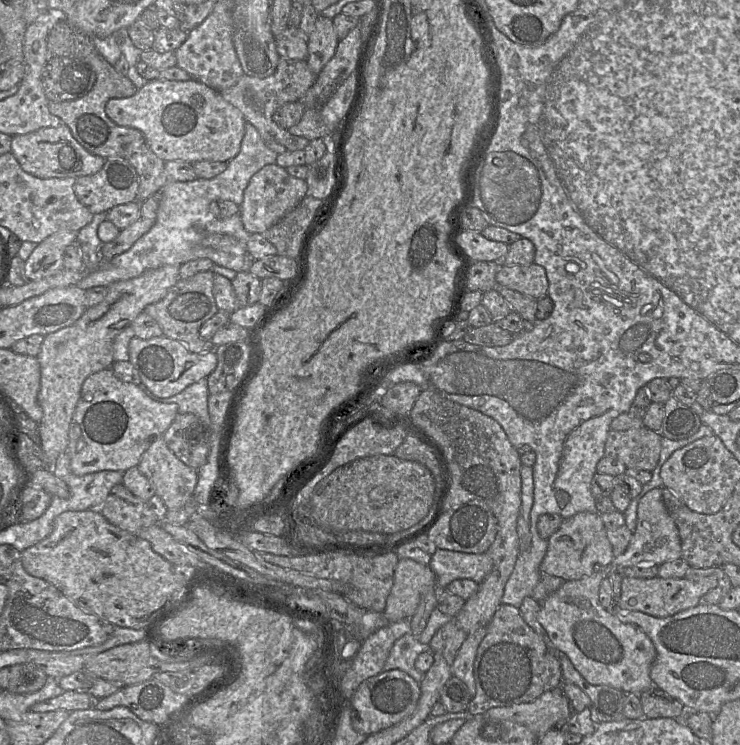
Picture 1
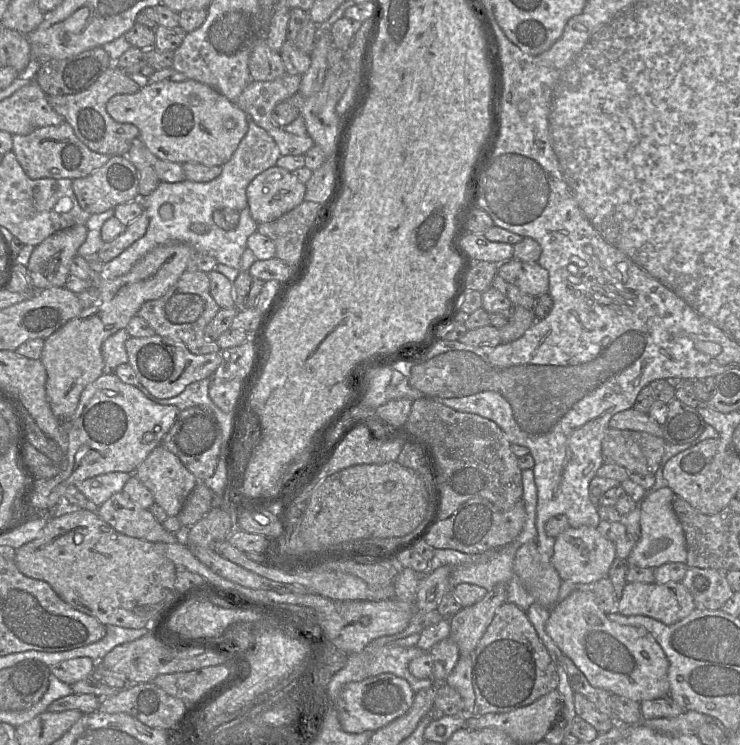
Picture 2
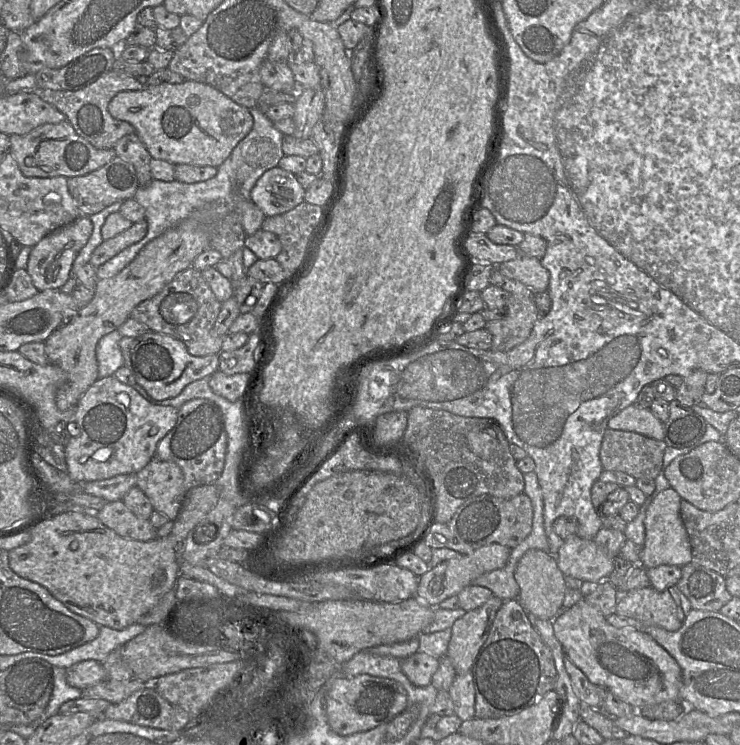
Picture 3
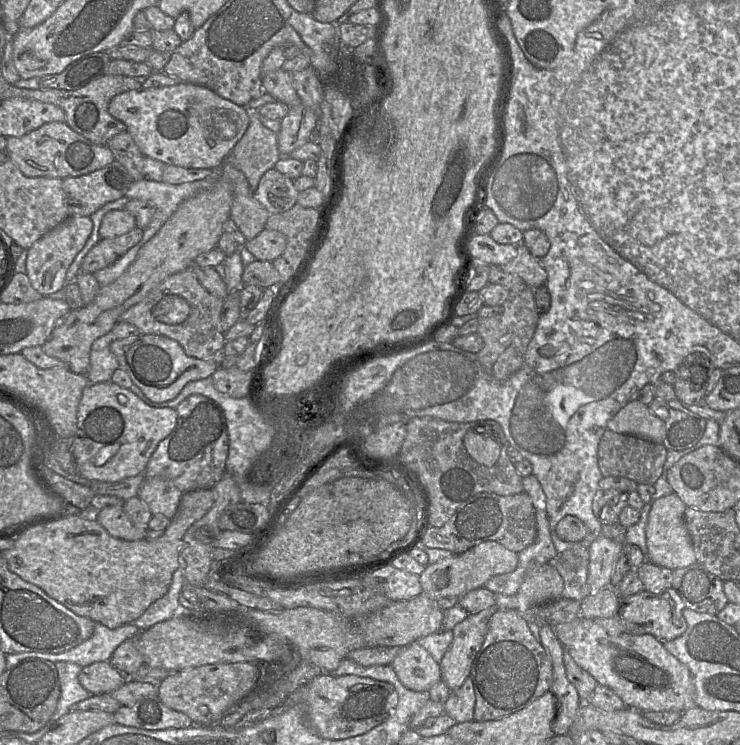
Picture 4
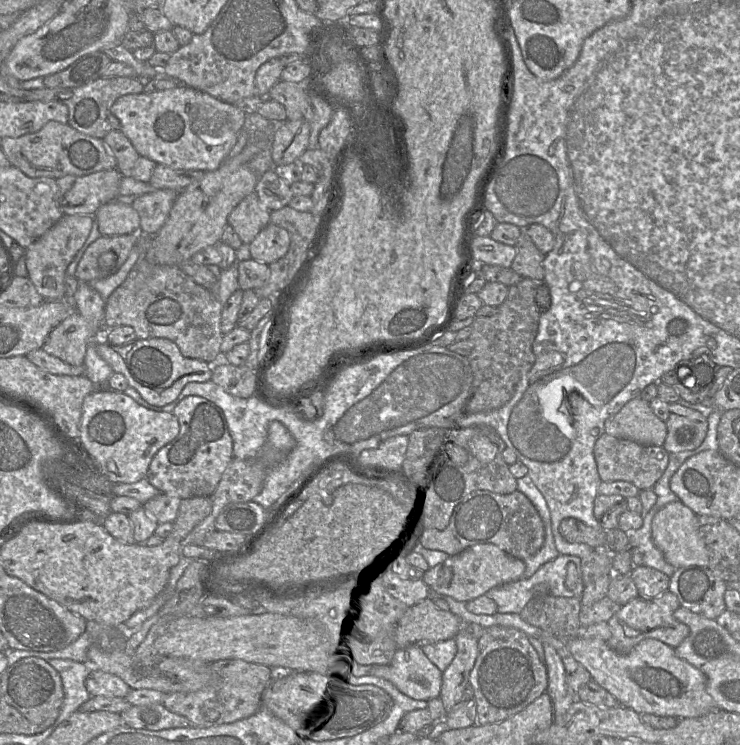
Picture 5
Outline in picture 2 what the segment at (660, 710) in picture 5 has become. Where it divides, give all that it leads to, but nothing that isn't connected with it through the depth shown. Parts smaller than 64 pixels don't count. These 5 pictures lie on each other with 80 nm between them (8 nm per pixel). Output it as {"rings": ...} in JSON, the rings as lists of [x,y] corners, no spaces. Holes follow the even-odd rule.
{"rings":[[[593,584],[579,585],[564,600],[557,602],[550,609],[545,630],[593,687],[639,703],[669,695],[669,661],[662,647],[643,628],[609,620],[596,602]]]}

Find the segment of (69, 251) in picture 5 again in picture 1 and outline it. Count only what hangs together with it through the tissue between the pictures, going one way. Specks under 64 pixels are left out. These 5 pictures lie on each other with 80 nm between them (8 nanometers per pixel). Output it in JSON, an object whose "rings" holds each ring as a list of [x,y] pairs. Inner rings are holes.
{"rings":[[[62,231],[55,233],[37,244],[25,261],[25,275],[28,281],[38,281],[52,276],[64,269],[65,249],[76,243],[77,232]]]}

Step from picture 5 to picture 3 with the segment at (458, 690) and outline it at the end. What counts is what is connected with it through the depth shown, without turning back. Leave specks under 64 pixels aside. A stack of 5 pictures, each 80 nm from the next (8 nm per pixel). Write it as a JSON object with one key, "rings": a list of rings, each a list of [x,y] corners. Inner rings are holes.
{"rings":[[[493,595],[482,606],[467,611],[454,622],[446,657],[452,663],[456,676],[472,670],[473,662],[503,602]]]}

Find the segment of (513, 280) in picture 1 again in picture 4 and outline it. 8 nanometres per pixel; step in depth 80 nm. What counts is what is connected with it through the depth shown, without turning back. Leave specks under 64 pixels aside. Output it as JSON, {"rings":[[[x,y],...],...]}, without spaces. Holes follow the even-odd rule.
{"rings":[[[522,243],[517,245],[517,256],[499,267],[506,273],[519,276],[528,287],[534,289],[544,286],[547,280],[541,260],[533,256]]]}

